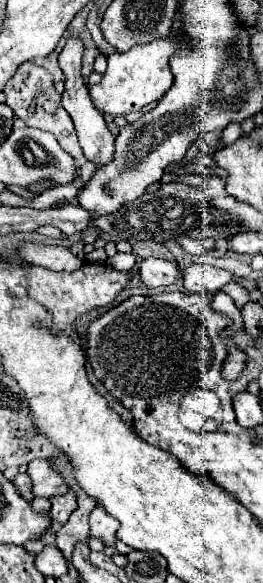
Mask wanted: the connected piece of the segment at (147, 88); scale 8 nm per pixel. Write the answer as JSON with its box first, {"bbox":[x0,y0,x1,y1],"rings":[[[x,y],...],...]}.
{"bbox":[88,26,188,116],"rings":[[[178,26],[172,28],[168,36],[154,40],[152,44],[138,44],[124,54],[116,52],[108,56],[108,70],[104,72],[102,82],[88,88],[94,106],[100,112],[108,112],[110,116],[126,116],[130,112],[140,112],[150,102],[158,102],[160,96],[164,96],[164,92],[172,86],[170,58],[182,46],[188,48],[188,38],[184,36],[184,30]]]}

